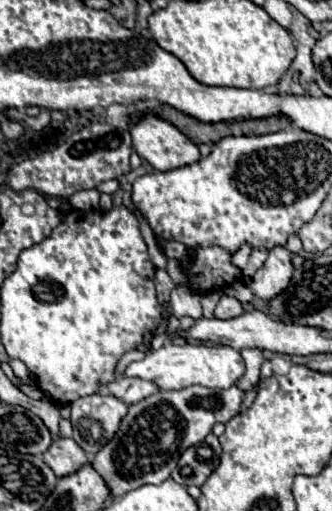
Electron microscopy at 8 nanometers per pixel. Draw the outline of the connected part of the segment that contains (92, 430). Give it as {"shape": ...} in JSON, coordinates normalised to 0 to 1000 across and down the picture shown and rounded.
{"shape":[[[262,773],[214,789],[220,859],[244,879],[286,890],[352,847],[383,793],[340,773]]]}

